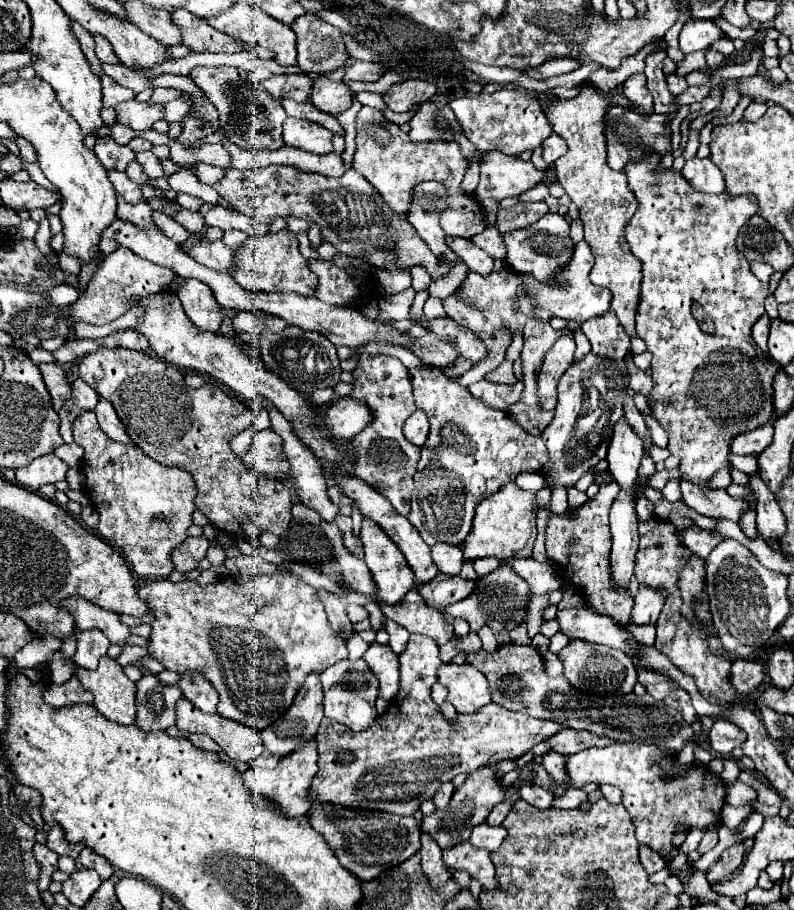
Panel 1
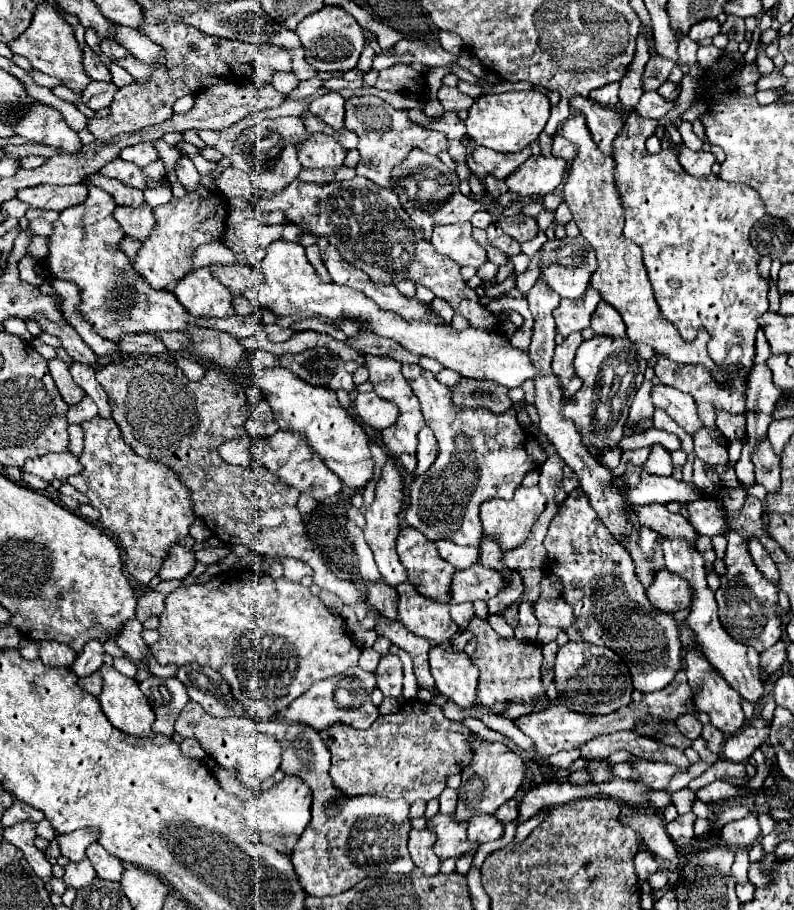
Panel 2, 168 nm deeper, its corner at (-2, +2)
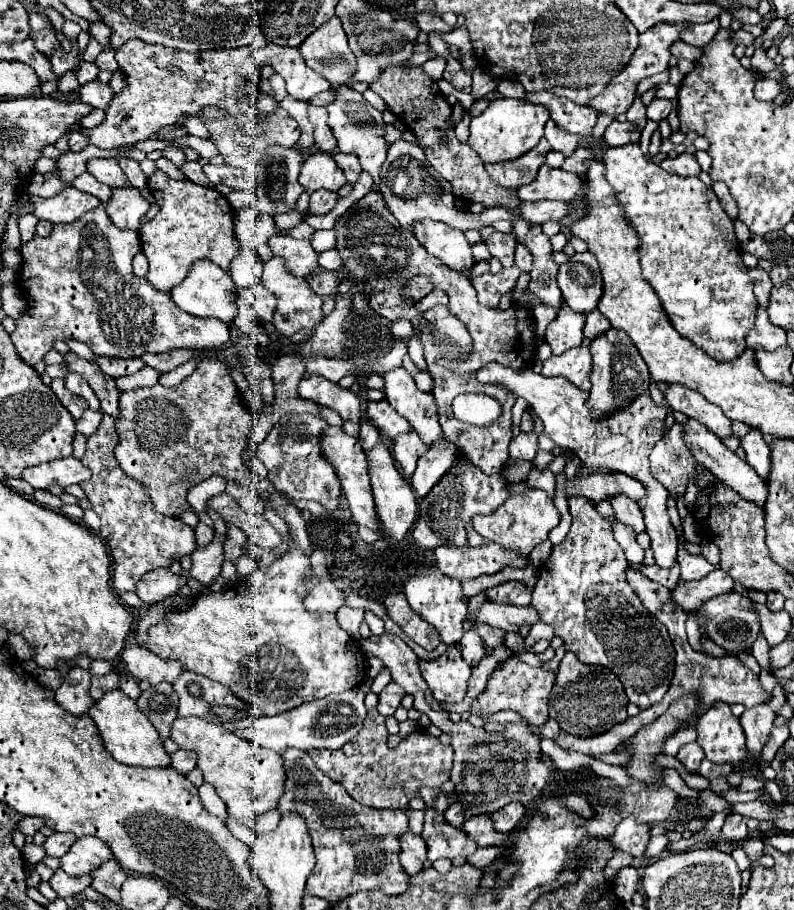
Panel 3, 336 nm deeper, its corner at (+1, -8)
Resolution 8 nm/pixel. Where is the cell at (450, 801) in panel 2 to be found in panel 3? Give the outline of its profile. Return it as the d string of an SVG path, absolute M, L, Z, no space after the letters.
M453 802L447 810L445 810L445 820L451 824L451 826L457 826L457 828L461 828L463 826L463 822L465 822L465 816L463 816L463 808L461 808L461 804L459 802Z

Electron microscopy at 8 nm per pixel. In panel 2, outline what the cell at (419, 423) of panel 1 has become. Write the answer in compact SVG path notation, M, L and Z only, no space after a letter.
M424 426L418 434L418 452L416 452L416 456L418 456L418 466L414 470L414 476L420 476L422 472L426 472L438 456L438 442L436 442L436 438L434 438L434 434L428 426Z

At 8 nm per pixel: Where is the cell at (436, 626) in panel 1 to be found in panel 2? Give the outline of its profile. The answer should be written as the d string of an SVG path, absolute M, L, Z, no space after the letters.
M404 582L396 586L396 592L400 598L398 616L408 632L428 638L434 646L450 640L456 634L458 626L450 618L448 604L438 604L432 598L424 598L414 586Z

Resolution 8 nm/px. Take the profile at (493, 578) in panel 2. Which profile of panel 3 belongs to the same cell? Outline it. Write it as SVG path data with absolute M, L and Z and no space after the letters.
M503 582L499 586L487 588L485 596L489 602L499 602L499 604L515 604L515 606L531 604L531 592L521 582Z

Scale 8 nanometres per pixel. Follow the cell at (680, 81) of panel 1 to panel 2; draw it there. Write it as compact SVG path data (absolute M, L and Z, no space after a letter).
M664 82L656 92L658 92L662 98L666 98L666 100L676 100L678 94L680 94L680 86L678 86L678 84L672 84L672 82Z

